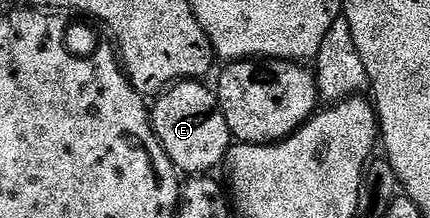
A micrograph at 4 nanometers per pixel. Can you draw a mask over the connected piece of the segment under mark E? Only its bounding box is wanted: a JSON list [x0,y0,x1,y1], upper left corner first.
[150,80,232,177]

